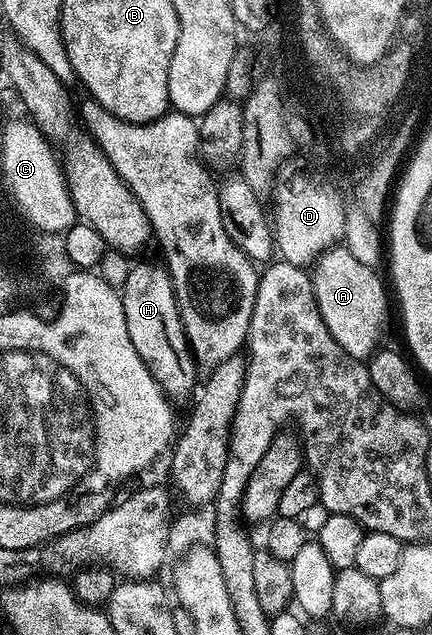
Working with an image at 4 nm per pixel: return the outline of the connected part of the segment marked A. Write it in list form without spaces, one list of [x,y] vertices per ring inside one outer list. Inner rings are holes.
[[[346,247],[324,250],[313,265],[311,282],[321,319],[329,327],[329,335],[349,351],[349,355],[360,359],[370,358],[380,344],[383,324],[387,321],[387,293],[383,281],[375,269],[348,257]]]

